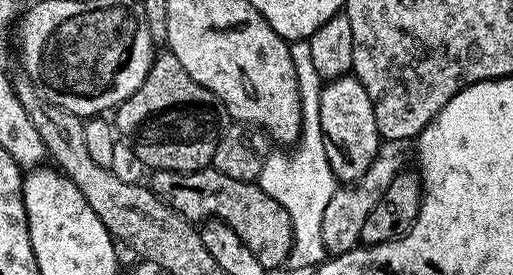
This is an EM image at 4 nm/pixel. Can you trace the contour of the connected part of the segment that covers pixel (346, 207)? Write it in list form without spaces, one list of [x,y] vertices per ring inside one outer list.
[[[382,148],[360,180],[343,185],[336,190],[330,198],[329,205],[326,206],[325,213],[322,214],[322,244],[327,255],[345,257],[359,245],[367,215],[374,210],[375,203],[382,198],[390,182],[403,169],[405,165],[403,162],[400,155],[388,151],[388,148]]]

